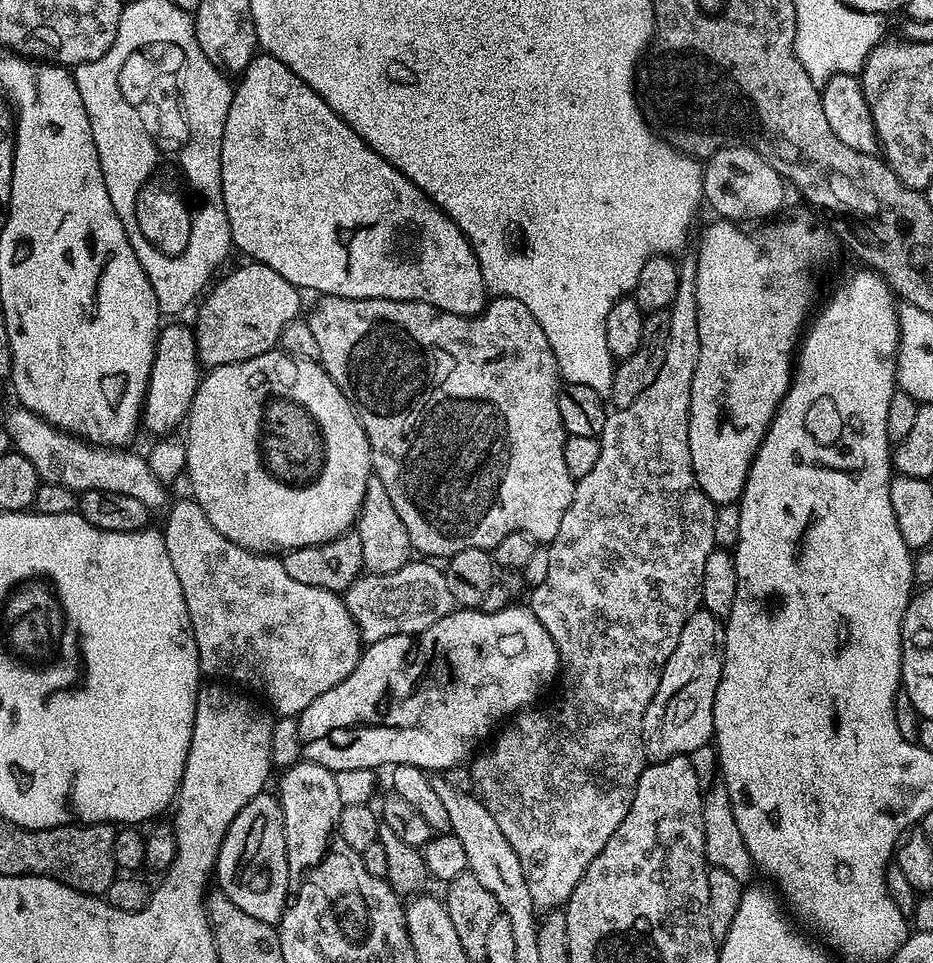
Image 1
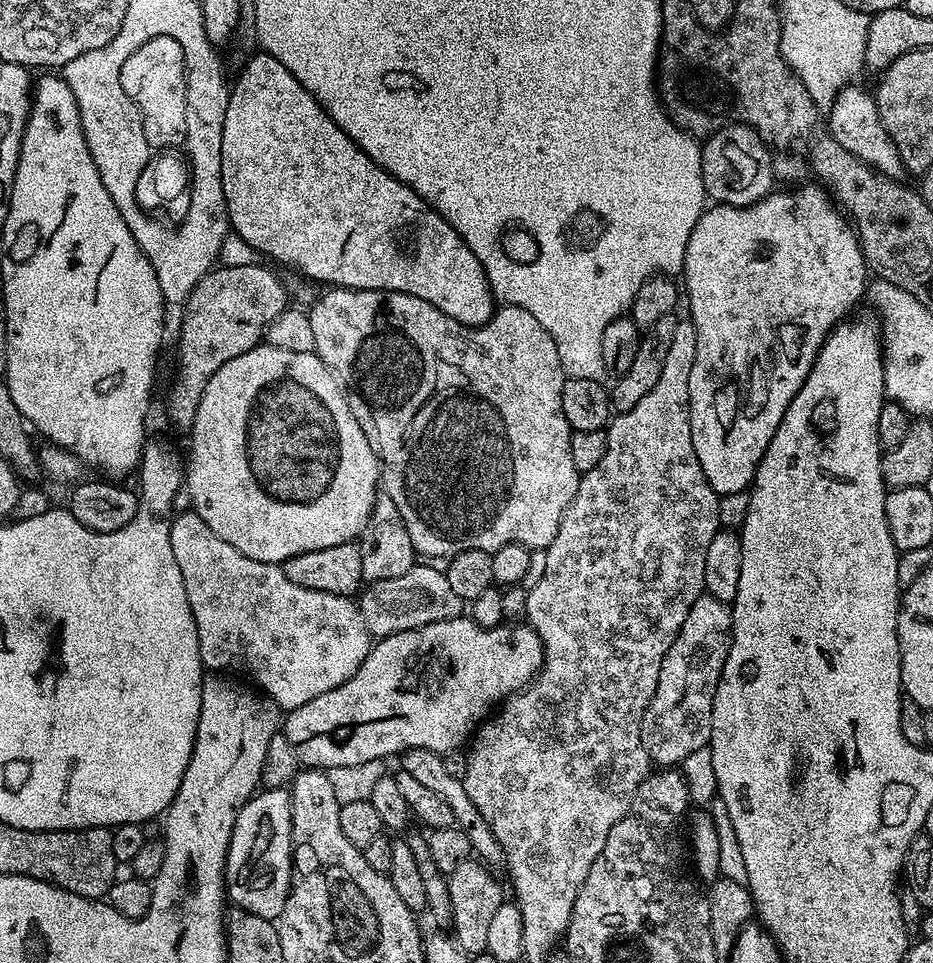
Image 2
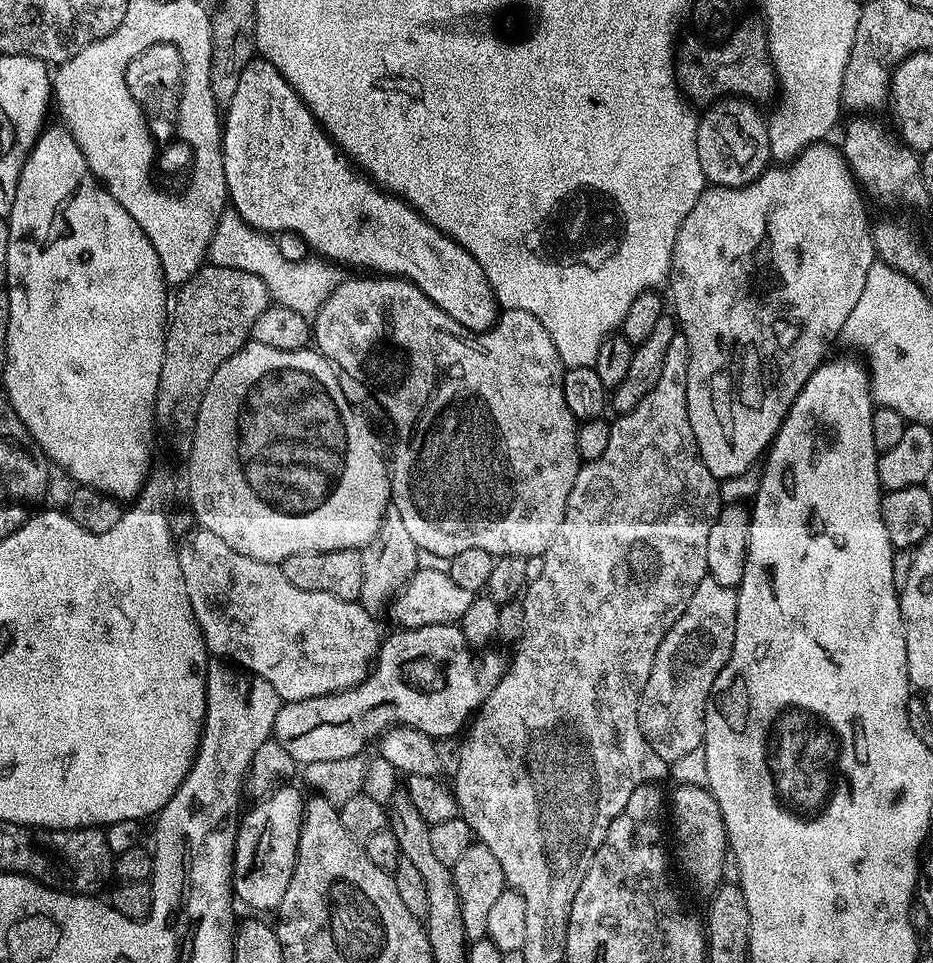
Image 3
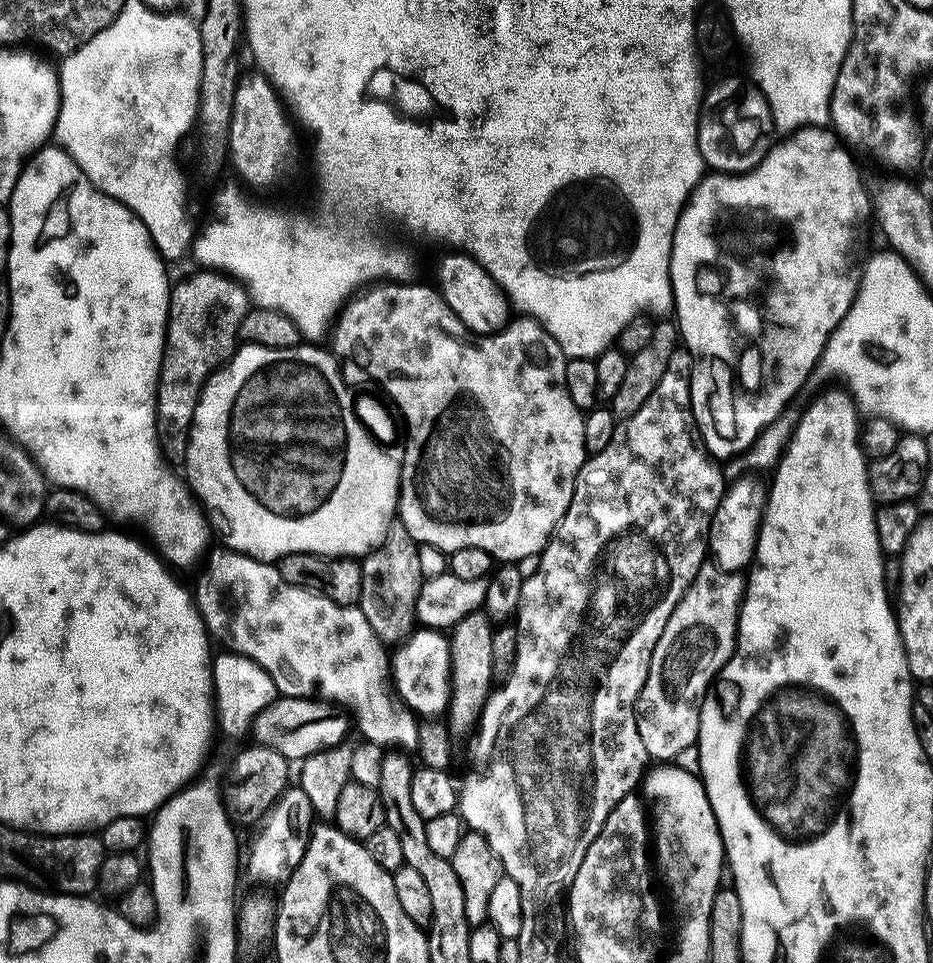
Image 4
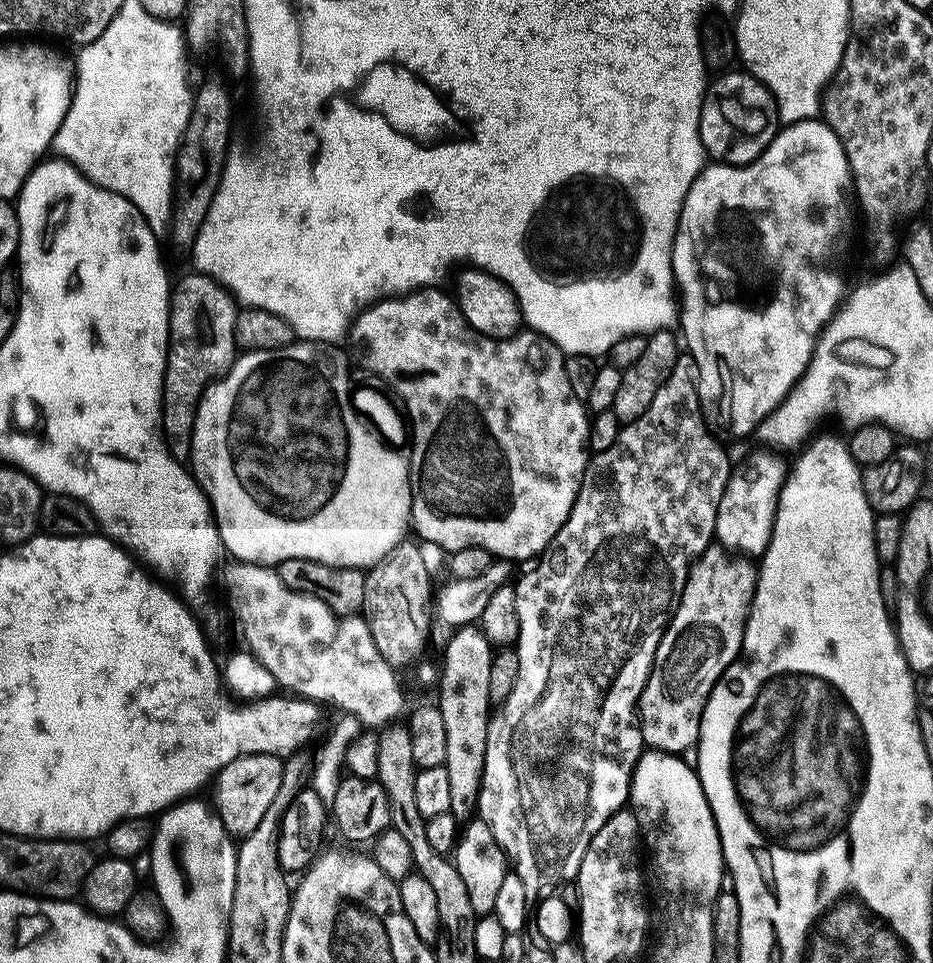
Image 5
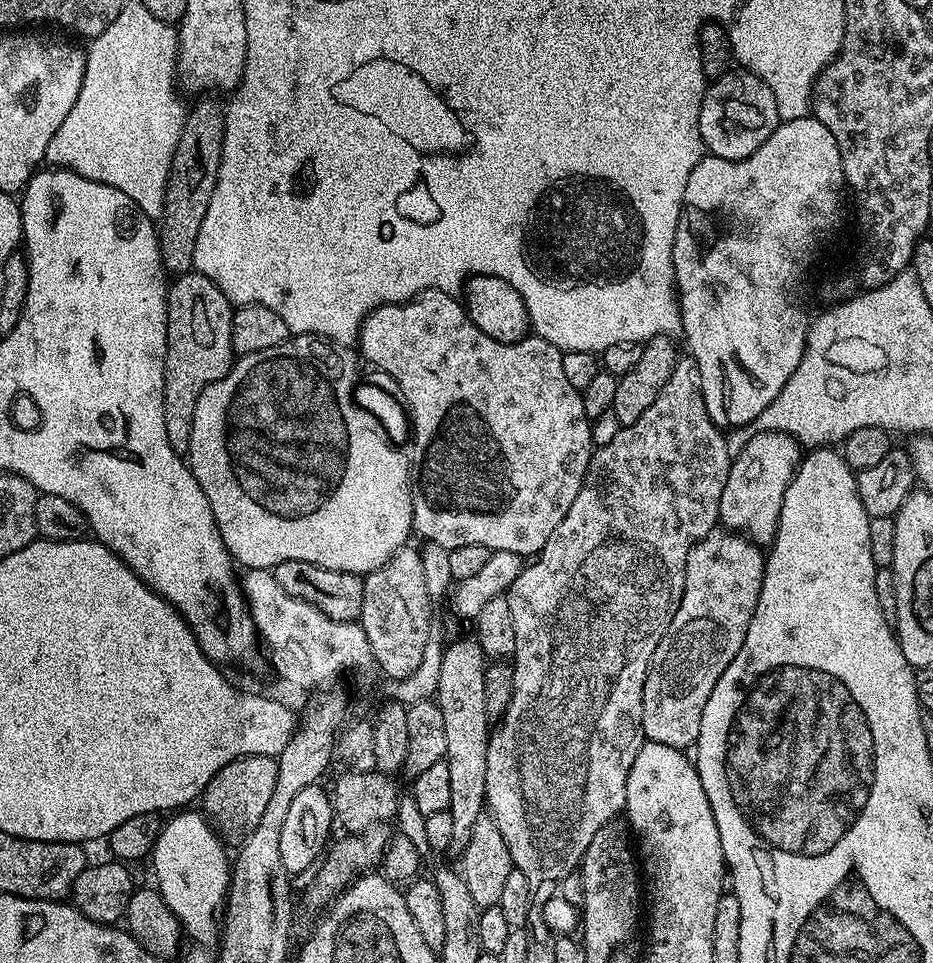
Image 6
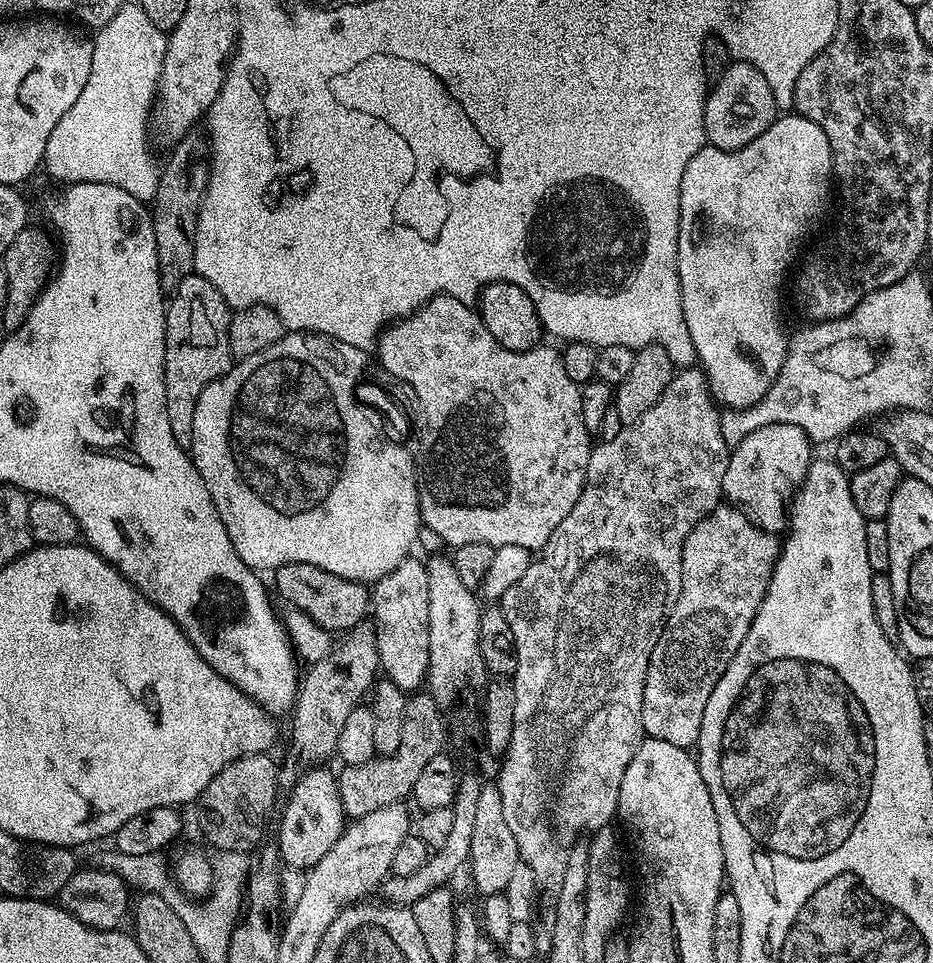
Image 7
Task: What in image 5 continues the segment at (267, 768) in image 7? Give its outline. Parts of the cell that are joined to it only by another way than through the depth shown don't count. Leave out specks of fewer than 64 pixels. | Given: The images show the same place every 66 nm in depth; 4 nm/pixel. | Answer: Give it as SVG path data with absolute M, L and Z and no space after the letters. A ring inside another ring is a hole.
M250 754L234 758L221 772L214 777L216 784L216 804L214 811L224 824L224 828L233 837L243 838L262 822L266 810L270 810L270 802L278 795L278 786L282 786L284 760L270 754Z

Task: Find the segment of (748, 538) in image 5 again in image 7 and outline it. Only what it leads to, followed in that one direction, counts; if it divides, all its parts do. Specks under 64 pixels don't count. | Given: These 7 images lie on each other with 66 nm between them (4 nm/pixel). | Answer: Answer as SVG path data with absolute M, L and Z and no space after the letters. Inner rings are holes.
M775 424L754 430L731 449L726 474L722 478L722 496L729 505L743 510L748 519L768 532L783 533L789 504L806 478L814 459L813 441L798 426Z

